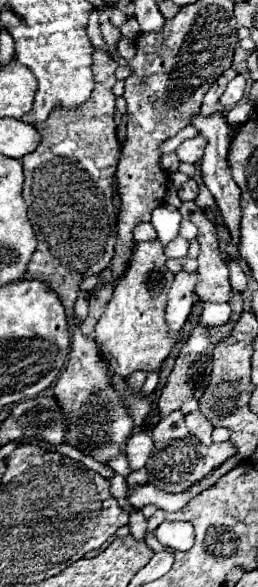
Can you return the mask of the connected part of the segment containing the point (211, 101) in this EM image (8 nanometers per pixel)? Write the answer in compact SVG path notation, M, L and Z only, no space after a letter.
M230 68L230 70L224 72L224 74L216 80L216 84L208 90L208 94L204 96L204 104L202 104L202 114L204 114L204 116L212 116L212 114L218 114L218 112L224 112L224 106L220 104L220 96L224 94L228 82L230 82L236 74L238 74L238 72L236 72L234 68Z

